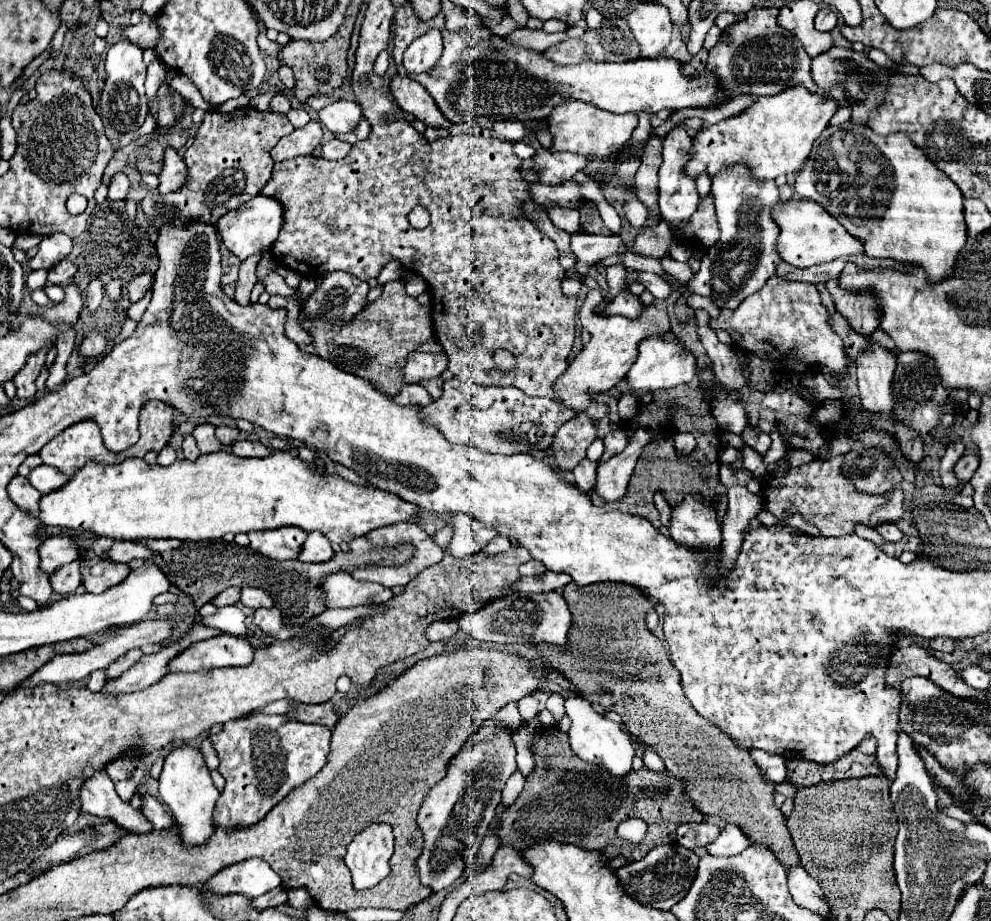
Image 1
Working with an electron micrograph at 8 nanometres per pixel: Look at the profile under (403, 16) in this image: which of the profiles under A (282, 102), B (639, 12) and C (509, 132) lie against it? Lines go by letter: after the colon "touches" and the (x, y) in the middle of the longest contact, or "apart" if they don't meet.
A: apart
B: touches (651, 55)
C: touches (510, 120)

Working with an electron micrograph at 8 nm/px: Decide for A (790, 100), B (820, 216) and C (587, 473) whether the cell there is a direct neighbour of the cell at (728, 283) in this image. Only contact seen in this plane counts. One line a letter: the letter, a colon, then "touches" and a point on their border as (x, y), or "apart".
A: touches (747, 167)
B: touches (777, 231)
C: apart

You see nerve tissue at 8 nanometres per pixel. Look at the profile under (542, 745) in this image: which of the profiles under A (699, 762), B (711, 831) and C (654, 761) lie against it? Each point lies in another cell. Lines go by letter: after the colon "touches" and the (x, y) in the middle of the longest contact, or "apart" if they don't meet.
A: touches (686, 791)
B: touches (681, 824)
C: touches (653, 770)

